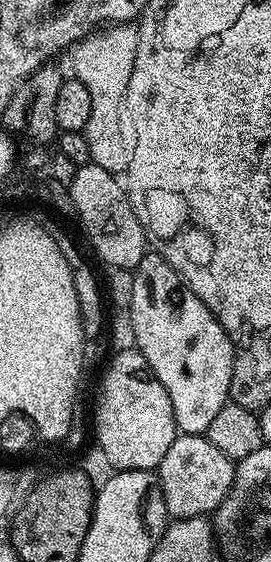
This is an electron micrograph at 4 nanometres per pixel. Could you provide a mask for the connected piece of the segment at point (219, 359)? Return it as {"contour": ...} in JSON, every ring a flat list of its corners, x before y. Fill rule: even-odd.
{"contour":[[155,252,145,254,135,268,130,317,132,317,130,333,134,339,135,349,139,350,141,356,148,361,152,375,159,380,162,388,166,388,170,404,174,408,177,431,181,434,207,435,214,416,218,416,218,412,222,412,222,408,230,401,228,389,234,357,232,339,210,312,210,308,206,308,206,304,202,304,202,300,194,296,194,292,180,278,178,271]]}

